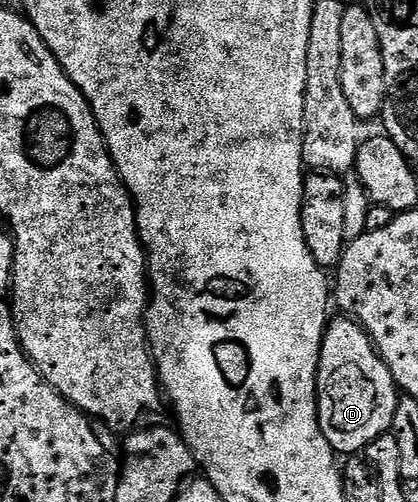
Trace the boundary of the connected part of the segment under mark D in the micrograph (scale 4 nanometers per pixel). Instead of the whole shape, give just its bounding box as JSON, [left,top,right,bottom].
[315,314,401,454]

